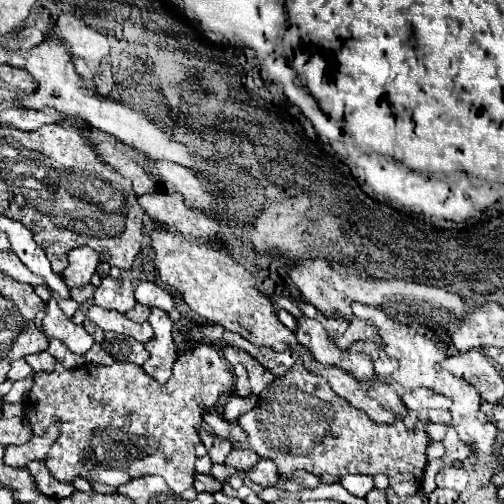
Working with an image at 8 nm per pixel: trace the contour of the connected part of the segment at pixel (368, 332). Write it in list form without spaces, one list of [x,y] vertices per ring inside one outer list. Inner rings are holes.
[[[354,318],[352,322],[350,322],[348,330],[346,330],[342,336],[336,338],[336,344],[342,346],[342,348],[350,348],[354,342],[364,340],[364,338],[374,340],[374,342],[380,342],[380,338],[378,338],[378,334],[376,334],[376,330],[373,326],[364,320]]]

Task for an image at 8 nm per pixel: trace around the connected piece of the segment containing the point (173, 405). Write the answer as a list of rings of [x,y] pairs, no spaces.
[[[196,344],[194,350],[178,356],[174,364],[174,374],[166,384],[154,382],[144,370],[136,364],[120,364],[112,366],[80,366],[78,370],[66,370],[60,362],[52,372],[38,372],[32,390],[26,396],[26,418],[28,422],[60,422],[60,436],[52,444],[46,456],[46,466],[50,472],[62,480],[72,482],[80,476],[80,468],[88,468],[88,480],[98,480],[110,486],[120,486],[132,478],[140,478],[146,474],[158,474],[166,480],[166,484],[182,494],[184,490],[194,486],[194,448],[200,444],[198,428],[204,426],[202,412],[206,406],[214,406],[222,394],[232,394],[234,376],[226,368],[226,360],[222,354],[206,344]]]

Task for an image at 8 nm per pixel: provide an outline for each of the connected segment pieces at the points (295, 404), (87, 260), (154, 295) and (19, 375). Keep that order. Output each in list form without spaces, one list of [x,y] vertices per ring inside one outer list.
[[[300,360],[292,364],[292,370],[284,378],[276,378],[272,384],[266,386],[266,390],[260,394],[258,404],[242,414],[238,418],[238,424],[246,432],[248,446],[260,456],[274,460],[278,466],[280,476],[292,476],[294,470],[306,470],[314,476],[334,474],[334,476],[346,476],[346,474],[388,474],[390,486],[400,496],[416,494],[420,488],[420,480],[426,466],[426,448],[430,444],[430,438],[426,434],[426,424],[416,422],[414,428],[408,428],[402,418],[390,424],[376,424],[364,414],[364,410],[358,410],[350,406],[344,398],[336,396],[328,382],[320,378],[318,374],[312,374],[304,368]]]
[[[74,248],[70,254],[68,254],[68,260],[70,260],[70,266],[64,270],[64,282],[70,286],[70,288],[82,288],[86,284],[90,284],[90,278],[92,274],[96,272],[98,264],[100,264],[100,258],[96,252],[92,252],[92,248]]]
[[[138,282],[134,296],[140,304],[146,304],[150,308],[160,308],[164,312],[174,308],[174,298],[170,292],[166,292],[164,288],[156,286],[154,282]]]
[[[14,360],[14,362],[12,362],[12,368],[10,368],[10,372],[8,372],[8,378],[10,378],[10,380],[22,380],[22,378],[26,378],[30,372],[32,372],[32,368],[26,364],[26,360]]]

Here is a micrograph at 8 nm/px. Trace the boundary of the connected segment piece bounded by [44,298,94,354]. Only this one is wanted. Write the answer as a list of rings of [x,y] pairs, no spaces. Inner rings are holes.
[[[56,298],[48,300],[44,316],[44,334],[48,338],[60,338],[74,354],[86,354],[94,344],[94,338],[82,326],[74,324],[68,316],[64,316],[60,306],[56,304]]]

